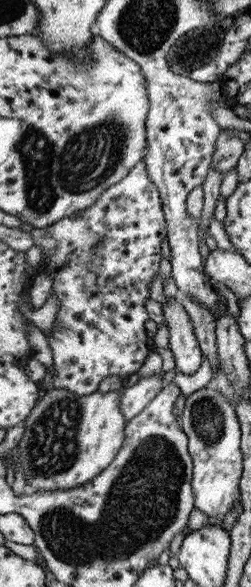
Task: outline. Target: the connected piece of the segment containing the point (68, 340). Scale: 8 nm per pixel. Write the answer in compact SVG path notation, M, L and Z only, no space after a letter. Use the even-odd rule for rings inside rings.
M140 160L137 162L131 170L128 170L128 173L123 178L119 179L119 182L108 186L107 190L99 194L96 201L91 203L91 206L84 208L72 216L62 218L42 229L31 229L29 234L34 240L34 245L41 248L42 257L40 269L51 274L53 279L49 292L50 296L46 303L46 306L57 315L53 332L49 338L46 337L52 354L51 366L54 367L52 375L53 388L60 389L63 387L72 393L83 396L97 391L98 384L107 377L113 375L123 377L127 374L135 373L141 364L143 364L145 356L154 350L153 340L147 337L145 329L143 329L145 321L151 318L151 314L146 312L143 307L143 301L149 298L149 281L151 280L154 282L153 278L157 275L159 260L162 258L159 253L159 244L161 244L161 240L166 237L166 222L164 214L162 213L160 196L157 187L147 178L144 161Z

